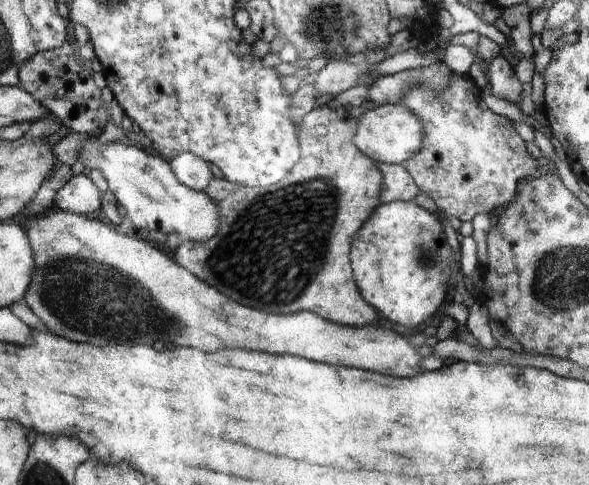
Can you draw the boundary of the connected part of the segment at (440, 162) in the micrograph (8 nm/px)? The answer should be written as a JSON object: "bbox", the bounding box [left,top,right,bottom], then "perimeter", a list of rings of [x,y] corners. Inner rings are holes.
{"bbox":[400,75,544,221],"perimeter":[[[463,75],[457,77],[445,91],[431,91],[429,87],[411,87],[400,101],[407,109],[411,110],[411,113],[415,113],[415,115],[423,121],[423,149],[421,149],[415,157],[411,157],[409,161],[404,161],[402,164],[410,171],[411,177],[414,178],[415,185],[418,185],[419,189],[421,189],[425,195],[428,195],[435,201],[439,212],[448,217],[457,217],[459,221],[472,221],[473,217],[479,213],[489,214],[497,207],[511,205],[518,196],[518,181],[527,178],[537,179],[544,168],[543,163],[533,159],[531,154],[527,151],[526,142],[523,141],[519,133],[515,131],[513,121],[507,119],[507,117],[501,117],[501,115],[493,113],[487,105],[485,105],[482,95],[482,89],[475,84],[473,78],[468,77],[465,79],[465,75]]]}

